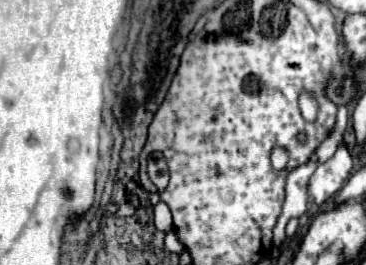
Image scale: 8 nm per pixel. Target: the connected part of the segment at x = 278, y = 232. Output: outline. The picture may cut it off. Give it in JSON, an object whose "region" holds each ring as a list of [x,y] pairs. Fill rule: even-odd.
{"region":[[[309,161],[307,165],[301,165],[293,171],[289,171],[287,175],[287,185],[285,185],[285,203],[283,203],[283,211],[281,217],[273,229],[273,243],[281,245],[285,239],[285,225],[291,217],[301,217],[307,213],[307,205],[309,205],[309,177],[315,171],[317,163]]]}

